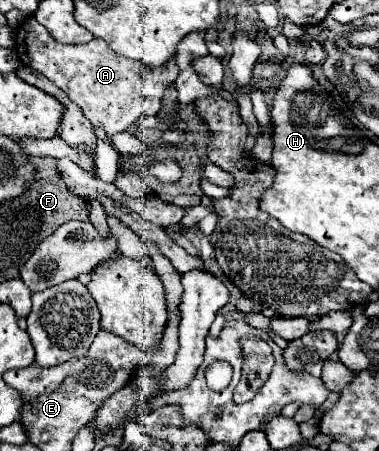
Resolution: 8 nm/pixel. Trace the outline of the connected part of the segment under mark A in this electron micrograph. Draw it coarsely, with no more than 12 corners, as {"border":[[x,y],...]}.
{"border":[[35,18],[16,53],[110,137],[156,115],[178,65],[100,39],[62,45]]}

